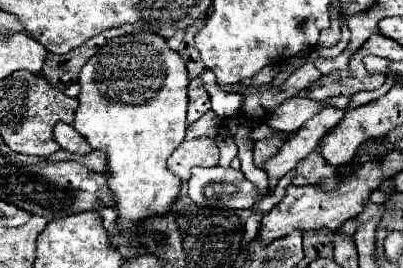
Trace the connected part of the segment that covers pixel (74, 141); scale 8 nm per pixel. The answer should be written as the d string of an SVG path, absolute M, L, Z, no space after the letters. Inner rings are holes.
M58 122L54 126L54 140L58 142L58 146L62 150L68 150L68 152L74 152L74 154L88 154L88 152L92 152L88 142L74 130L72 124L66 124L66 122Z

